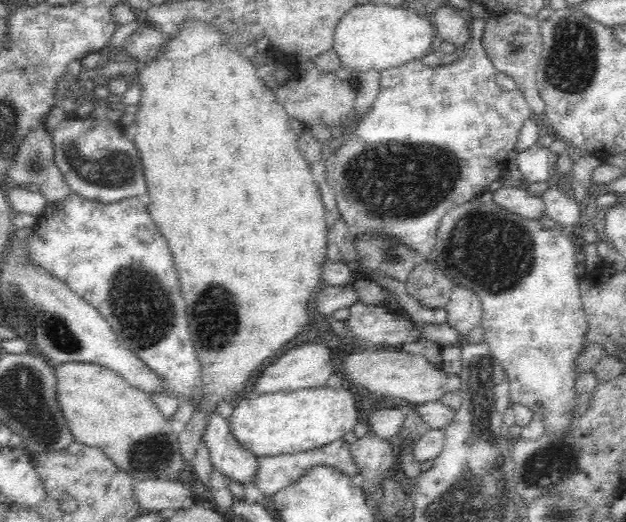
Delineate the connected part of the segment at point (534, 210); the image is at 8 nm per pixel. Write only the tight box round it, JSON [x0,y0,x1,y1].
[492,188,547,220]

